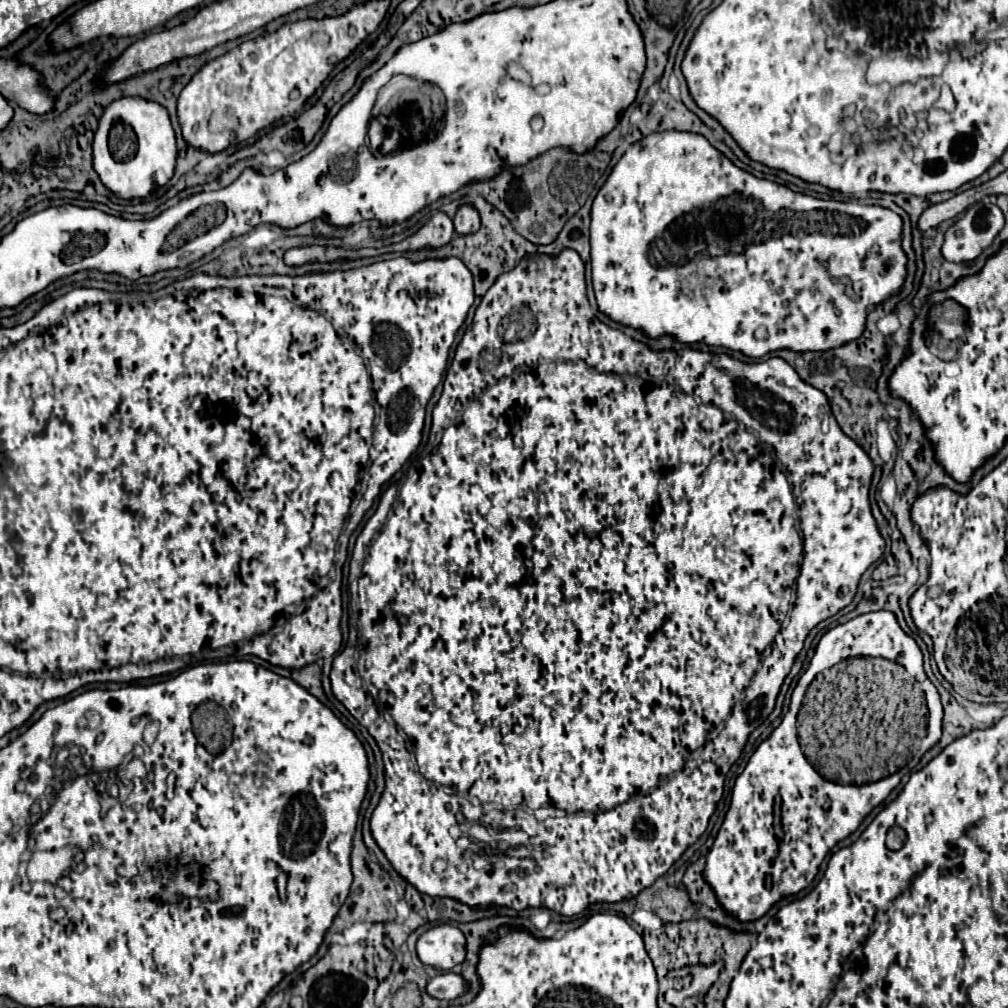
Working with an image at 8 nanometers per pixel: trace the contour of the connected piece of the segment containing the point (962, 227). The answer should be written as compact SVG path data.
M973 204L961 220L945 232L943 256L949 262L971 264L979 254L991 246L1005 224L1005 216L995 204Z

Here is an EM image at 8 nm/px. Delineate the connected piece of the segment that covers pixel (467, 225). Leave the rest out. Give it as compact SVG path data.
M461 206L453 218L453 226L457 234L473 234L479 230L481 220L473 206Z

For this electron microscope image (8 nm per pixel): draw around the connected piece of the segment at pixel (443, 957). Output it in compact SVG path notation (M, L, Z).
M451 924L429 928L417 940L417 956L437 970L451 970L465 960L465 936Z

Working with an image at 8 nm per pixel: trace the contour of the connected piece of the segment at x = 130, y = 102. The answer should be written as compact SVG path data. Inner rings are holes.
M121 98L107 106L93 140L93 166L113 194L123 200L145 198L153 188L173 178L175 158L175 132L163 106L145 98Z

